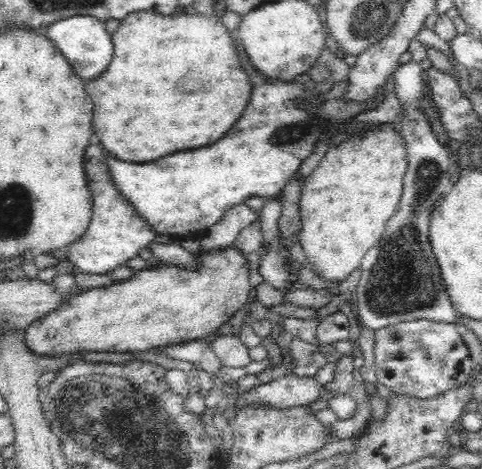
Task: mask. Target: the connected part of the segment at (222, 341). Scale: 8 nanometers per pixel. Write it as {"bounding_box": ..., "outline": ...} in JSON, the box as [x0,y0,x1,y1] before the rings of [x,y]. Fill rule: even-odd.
{"bounding_box":[209,332,251,369],"outline":[[[215,332],[214,339],[209,343],[211,349],[221,364],[233,369],[241,369],[245,365],[249,365],[251,358],[247,346],[239,340],[235,335],[223,335]]]}

